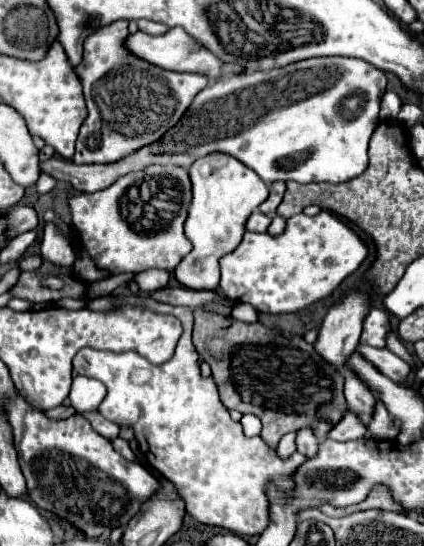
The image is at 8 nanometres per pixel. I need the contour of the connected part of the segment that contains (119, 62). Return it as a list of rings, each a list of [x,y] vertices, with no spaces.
[[[119,21],[115,25],[109,25],[107,29],[97,29],[91,37],[85,41],[83,61],[75,67],[75,73],[83,85],[83,95],[87,101],[87,117],[79,129],[77,137],[77,149],[73,155],[73,163],[77,165],[89,165],[89,163],[115,163],[137,149],[159,141],[187,111],[193,97],[209,85],[209,77],[199,73],[175,73],[165,71],[155,65],[149,65],[135,55],[127,53],[125,39],[127,39],[127,21]]]

